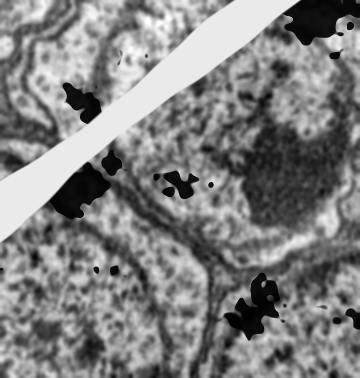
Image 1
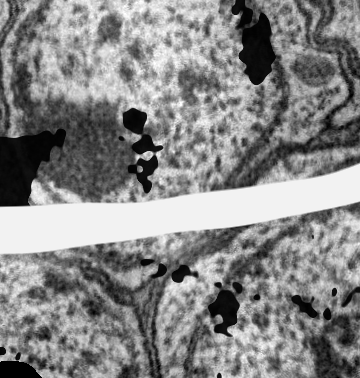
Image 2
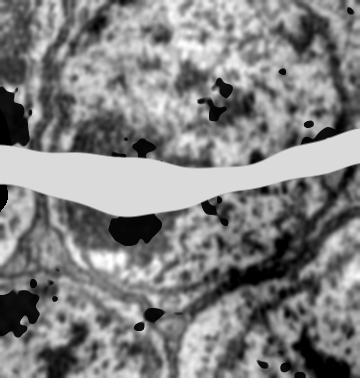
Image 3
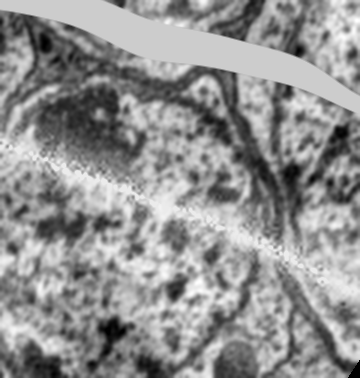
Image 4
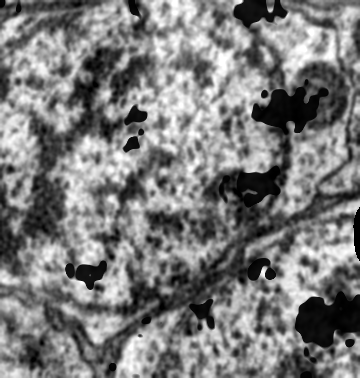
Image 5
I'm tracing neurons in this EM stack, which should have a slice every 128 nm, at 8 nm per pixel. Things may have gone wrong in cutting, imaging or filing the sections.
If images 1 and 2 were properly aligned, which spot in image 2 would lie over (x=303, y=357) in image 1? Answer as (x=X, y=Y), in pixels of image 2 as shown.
(x=69, y=351)

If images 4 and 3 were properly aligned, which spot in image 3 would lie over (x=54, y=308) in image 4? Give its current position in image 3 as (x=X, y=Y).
(x=200, y=16)

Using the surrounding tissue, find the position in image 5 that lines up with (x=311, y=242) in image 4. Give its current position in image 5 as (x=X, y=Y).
(x=276, y=261)

